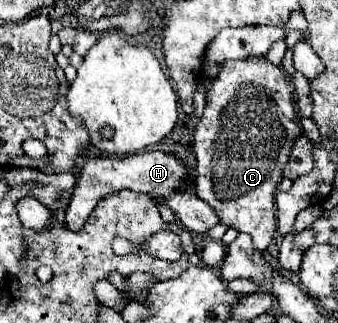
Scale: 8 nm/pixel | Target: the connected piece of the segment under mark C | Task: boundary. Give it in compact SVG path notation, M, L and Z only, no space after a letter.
M248 55L218 65L218 75L210 81L206 107L194 131L194 191L218 211L220 223L248 233L260 251L266 251L274 237L274 197L300 133L294 87L282 65L270 63L264 55Z

